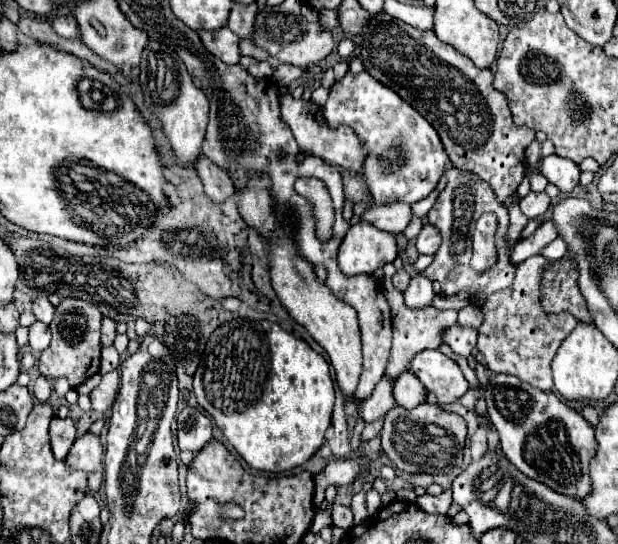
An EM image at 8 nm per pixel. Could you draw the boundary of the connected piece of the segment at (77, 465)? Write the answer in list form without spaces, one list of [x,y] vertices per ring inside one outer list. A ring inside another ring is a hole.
[[[82,434],[76,438],[74,446],[66,456],[66,466],[74,470],[84,470],[88,476],[88,488],[92,492],[100,490],[102,484],[102,440],[96,434]]]

